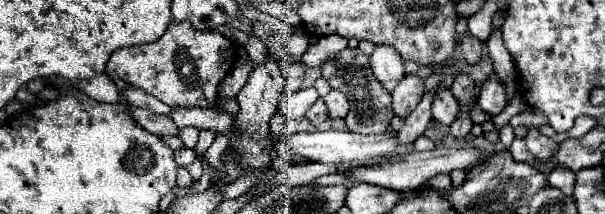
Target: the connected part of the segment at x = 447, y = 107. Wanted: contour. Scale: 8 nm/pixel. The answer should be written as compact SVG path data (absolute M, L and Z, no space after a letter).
M447 87L445 89L437 89L437 93L433 97L431 111L433 111L433 119L435 121L439 121L443 125L449 125L449 123L453 123L453 119L459 113L459 103L457 103L457 99L453 97L453 93Z

